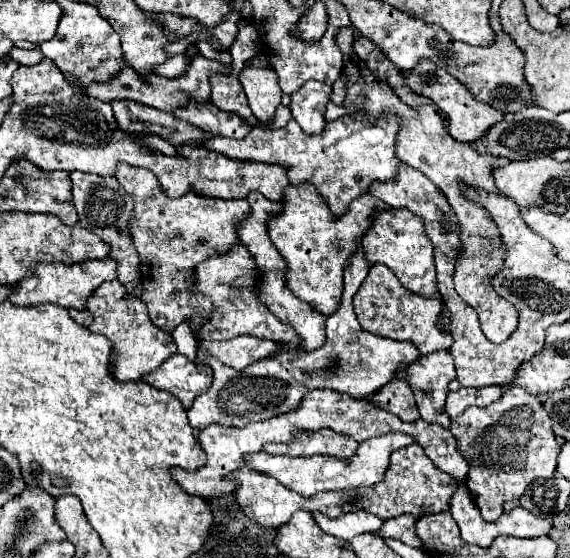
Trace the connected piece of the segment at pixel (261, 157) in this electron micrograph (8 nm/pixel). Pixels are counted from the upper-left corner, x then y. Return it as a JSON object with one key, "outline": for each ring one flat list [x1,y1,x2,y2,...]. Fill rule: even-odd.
{"outline":[[356,114,356,118,342,116,328,124,320,136,308,136,300,126,290,120,280,130,262,130,252,128,250,134,242,140,230,138,212,138,206,142,192,142,208,146,216,152,222,152,238,160,254,160,266,164,280,164,288,168,290,182,302,184,310,182,326,198,334,214,344,214,352,198,370,190,374,182,386,182,396,176,400,160,396,158,396,136,400,122,396,116,386,118,368,118,366,114]]}

